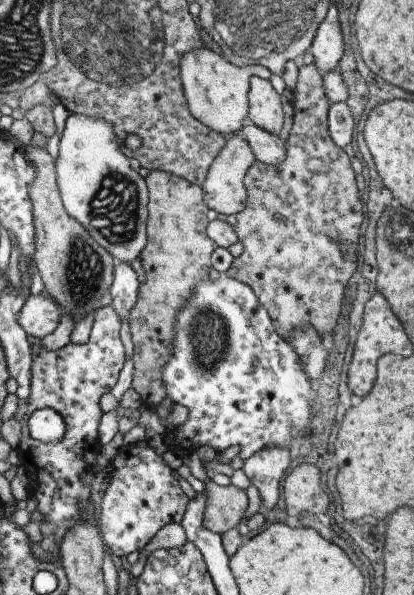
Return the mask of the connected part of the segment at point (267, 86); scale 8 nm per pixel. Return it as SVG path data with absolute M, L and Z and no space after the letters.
M251 76L247 92L246 116L261 130L277 136L283 124L281 100L267 78Z

